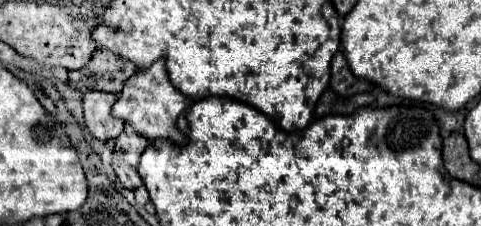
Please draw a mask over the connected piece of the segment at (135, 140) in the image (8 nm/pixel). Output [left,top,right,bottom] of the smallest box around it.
[113,127,149,191]

